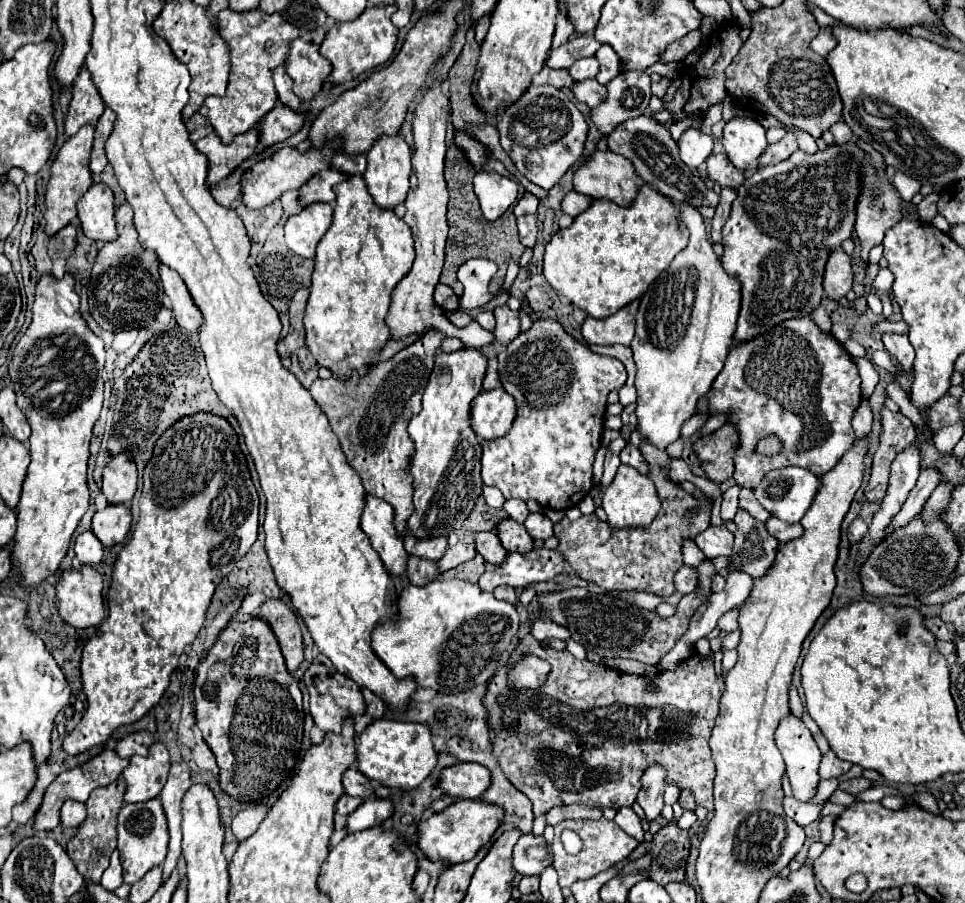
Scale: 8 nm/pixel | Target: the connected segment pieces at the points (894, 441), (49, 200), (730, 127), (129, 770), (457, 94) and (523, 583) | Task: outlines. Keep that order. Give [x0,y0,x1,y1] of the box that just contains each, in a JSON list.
[[864,408,918,502],[44,126,94,236],[722,116,768,174],[122,742,170,802],[448,28,484,130],[478,548,564,592]]

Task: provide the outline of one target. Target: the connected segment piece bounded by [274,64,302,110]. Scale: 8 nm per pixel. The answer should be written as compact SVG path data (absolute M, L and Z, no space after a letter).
M284 64L274 70L274 84L276 84L278 98L280 98L286 106L290 106L292 110L300 110L300 108L302 108L302 102L300 102L298 96L292 92L292 80L290 80L288 72L284 70Z

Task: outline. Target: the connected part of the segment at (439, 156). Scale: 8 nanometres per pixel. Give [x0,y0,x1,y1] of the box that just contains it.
[386,84,494,348]

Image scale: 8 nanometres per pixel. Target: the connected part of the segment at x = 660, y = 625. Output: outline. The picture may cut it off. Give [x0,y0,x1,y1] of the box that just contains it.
[538,560,718,664]

